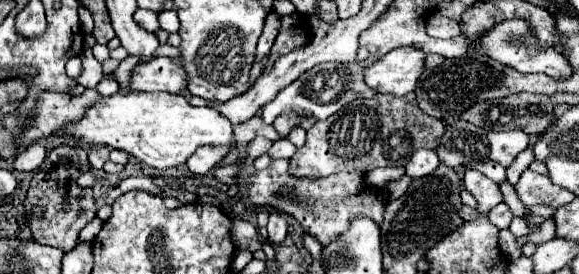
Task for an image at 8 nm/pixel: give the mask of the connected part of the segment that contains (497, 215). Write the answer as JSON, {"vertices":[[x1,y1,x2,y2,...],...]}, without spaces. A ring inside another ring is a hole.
{"vertices":[[499,203,497,207,493,207,487,217,489,217,489,221,491,221,493,225,497,225,499,229,509,227,509,223,511,223,511,211,509,211,509,207,507,207,505,203]]}

